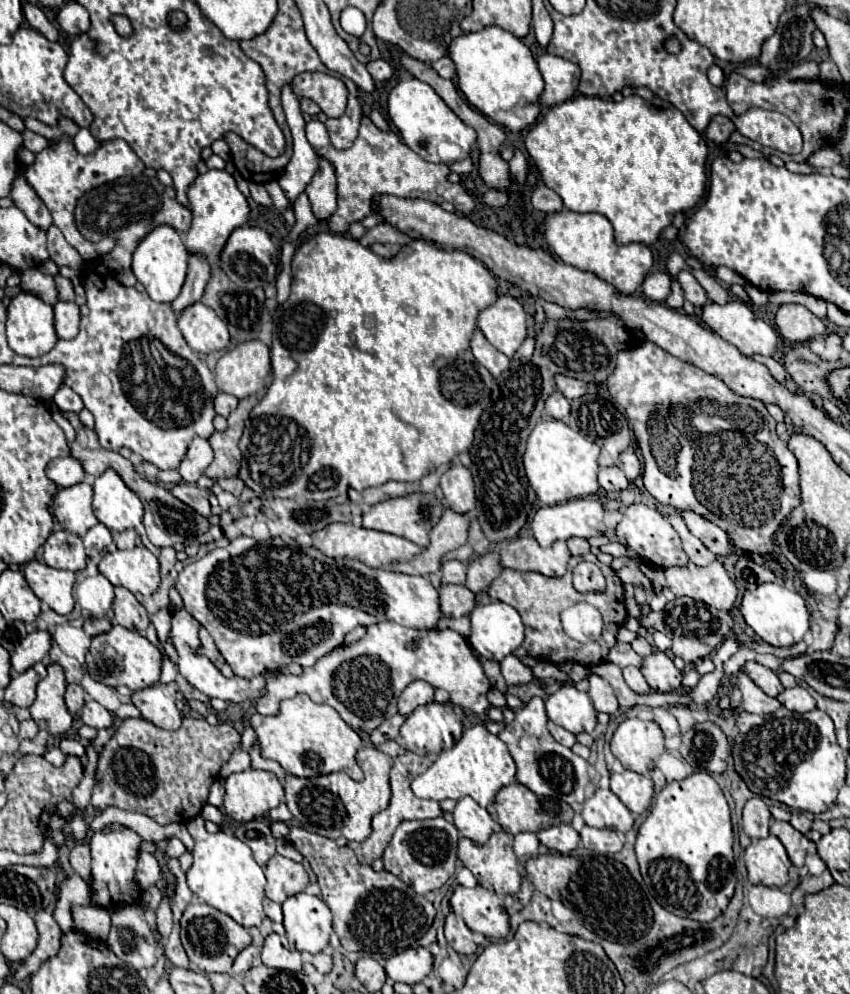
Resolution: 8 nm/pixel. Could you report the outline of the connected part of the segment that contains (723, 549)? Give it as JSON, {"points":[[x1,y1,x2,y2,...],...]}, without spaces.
{"points":[[682,511,682,519,684,519,684,523,688,525,688,529,690,529,714,555,720,555,720,557,730,555,730,549,732,549,730,539,728,539,728,535,726,535,720,527,716,527,714,523,706,521,704,517,700,517,700,515,692,513,692,511]]}

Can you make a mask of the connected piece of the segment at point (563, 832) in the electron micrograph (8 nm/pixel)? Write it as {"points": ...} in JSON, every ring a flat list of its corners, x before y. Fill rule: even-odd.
{"points":[[562,823,562,825,540,831,538,839,542,845,546,845,548,849,554,849,562,855,568,855,570,851,574,851,580,843,580,835,570,823]]}

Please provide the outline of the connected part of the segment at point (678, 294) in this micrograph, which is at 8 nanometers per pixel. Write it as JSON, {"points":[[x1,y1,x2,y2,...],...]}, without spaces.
{"points":[[674,281,674,283,672,283,672,293,668,295,666,305,668,305,668,307,672,307,672,309,680,309,680,307,682,307,682,303,684,303,684,291,682,291,680,283,678,283,678,281]]}

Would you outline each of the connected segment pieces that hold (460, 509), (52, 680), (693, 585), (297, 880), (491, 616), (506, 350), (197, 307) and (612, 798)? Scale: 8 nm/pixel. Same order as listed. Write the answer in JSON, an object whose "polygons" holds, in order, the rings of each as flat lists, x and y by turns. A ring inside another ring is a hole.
{"polygons":[[[452,465,442,477,440,477,440,487,444,491,444,505,460,515,468,515,474,505,476,505,476,495,474,495,474,481,472,475,466,467,462,465]],[[48,665,48,675,38,683,38,695,30,705,36,725,50,735,64,735,72,727,72,715,64,703,66,681,60,665]],[[712,561,704,567,688,563,684,567,666,569,668,589,676,597,690,597,710,607,730,611,736,601,736,585,728,577,720,561]],[[274,855,266,865,266,881,266,897,274,903,284,903,288,897,304,891,308,873,302,863]],[[490,601,474,607,470,645,486,659,502,661,524,641,524,627,518,611,502,601]],[[502,295,492,307,480,313,478,329,498,351,512,357,528,335,528,321,518,301]],[[194,303,178,319,178,327,186,339,186,343,202,355,212,351,226,351,230,347,230,335,226,323,214,315,210,307,204,303]],[[598,789,584,801,582,819,588,827,616,829,620,833,630,831,634,825,634,815,610,789]]]}

